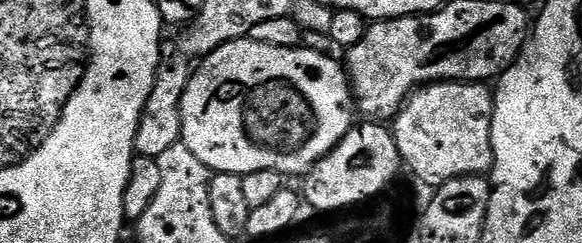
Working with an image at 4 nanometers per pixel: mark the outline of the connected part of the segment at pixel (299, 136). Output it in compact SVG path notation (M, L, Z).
M250 37L241 38L235 42L224 44L216 48L208 57L197 63L196 69L190 75L190 83L184 92L182 101L182 142L192 153L211 171L219 174L240 174L248 172L280 172L283 176L290 174L305 175L306 171L312 169L344 136L356 125L356 103L354 92L350 84L349 73L341 61L329 58L318 50L306 50L305 45L293 46L292 48L276 48L272 44L260 44L254 42Z

